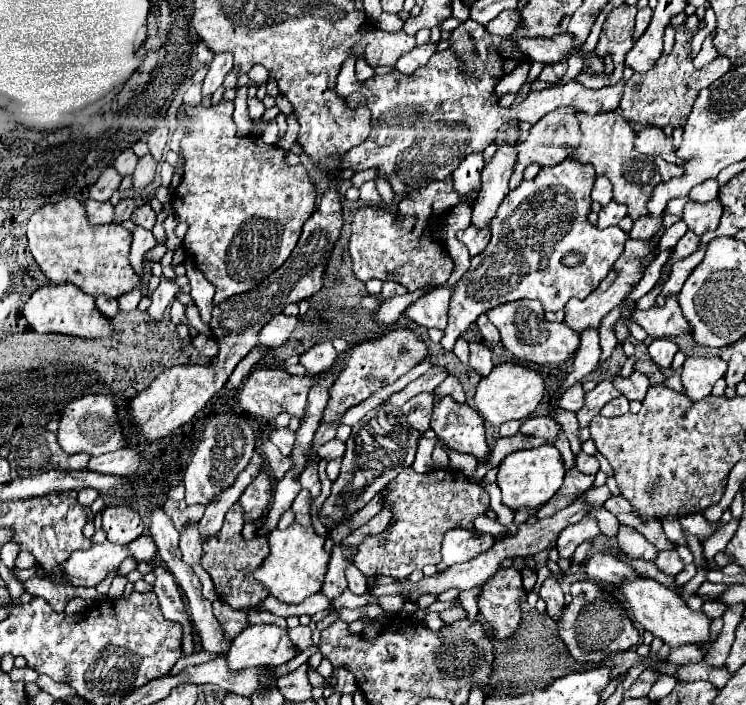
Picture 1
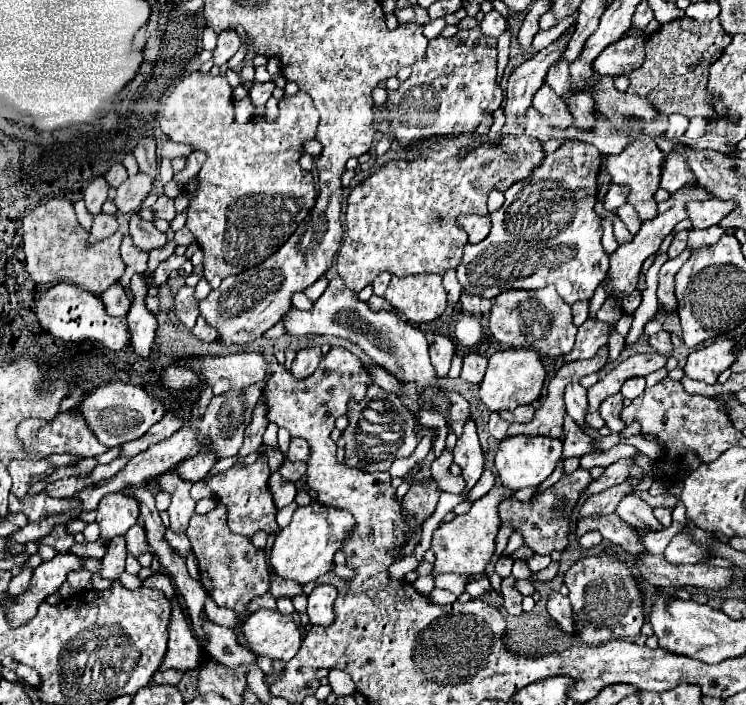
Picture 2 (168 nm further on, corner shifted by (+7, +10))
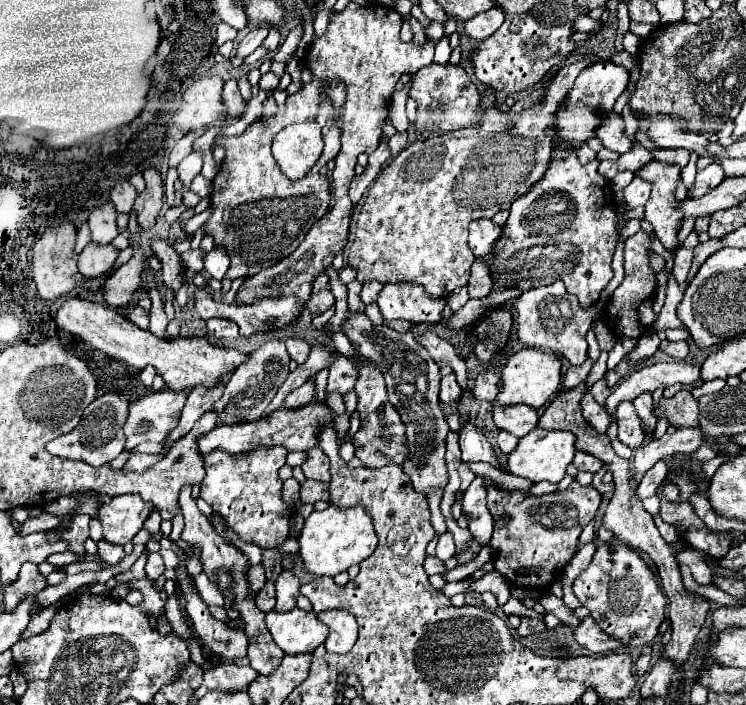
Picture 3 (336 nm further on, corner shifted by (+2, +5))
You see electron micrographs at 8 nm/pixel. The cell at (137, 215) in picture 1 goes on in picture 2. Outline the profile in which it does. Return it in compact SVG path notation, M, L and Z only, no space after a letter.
M132 214L130 236L140 250L154 250L166 244L166 234L160 232L152 222L142 220L138 214Z

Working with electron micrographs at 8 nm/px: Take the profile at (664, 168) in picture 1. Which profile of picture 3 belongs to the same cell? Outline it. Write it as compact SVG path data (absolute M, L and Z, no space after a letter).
M717 163L707 165L705 169L697 171L695 183L693 183L693 187L689 189L689 197L703 197L703 195L709 193L711 189L715 189L723 179L725 179L725 173L723 173L721 165L717 165Z

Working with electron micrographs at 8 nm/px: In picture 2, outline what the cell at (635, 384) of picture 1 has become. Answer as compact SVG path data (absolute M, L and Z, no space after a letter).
M630 378L622 386L622 396L634 400L634 398L638 398L644 392L644 388L646 388L646 380L644 378Z

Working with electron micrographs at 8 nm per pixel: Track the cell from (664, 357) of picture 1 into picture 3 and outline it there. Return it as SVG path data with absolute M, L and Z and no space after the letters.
M661 341L661 345L659 345L659 349L661 351L665 351L669 357L675 357L675 359L685 359L685 355L687 355L687 343L685 341L677 341L677 343L673 343L673 341Z

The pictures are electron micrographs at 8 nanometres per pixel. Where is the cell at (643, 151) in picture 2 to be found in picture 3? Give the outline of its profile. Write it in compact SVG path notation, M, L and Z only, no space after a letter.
M649 161L635 171L635 177L645 179L651 185L651 197L645 205L645 221L655 229L657 239L665 249L677 247L677 231L681 215L675 211L675 187L681 175L681 167L675 163Z

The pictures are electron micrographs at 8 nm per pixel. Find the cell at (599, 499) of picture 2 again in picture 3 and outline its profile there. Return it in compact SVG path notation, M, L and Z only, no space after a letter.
M659 461L659 463L655 463L655 467L651 467L651 469L643 475L641 483L637 485L637 489L635 489L637 499L639 499L639 501L645 501L647 497L653 497L653 495L657 493L659 485L663 483L663 479L667 477L667 473L669 473L669 465L667 465L667 461Z

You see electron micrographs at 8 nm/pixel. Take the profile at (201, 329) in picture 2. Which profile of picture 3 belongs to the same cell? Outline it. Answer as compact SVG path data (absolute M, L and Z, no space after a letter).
M207 319L207 333L217 339L237 339L239 327L229 319Z

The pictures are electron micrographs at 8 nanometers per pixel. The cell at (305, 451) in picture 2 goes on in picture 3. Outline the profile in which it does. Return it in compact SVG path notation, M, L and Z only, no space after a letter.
M313 447L311 451L307 451L307 459L301 465L303 473L307 479L317 479L317 481L329 481L329 459L327 455L323 455L323 451L319 451L319 447Z

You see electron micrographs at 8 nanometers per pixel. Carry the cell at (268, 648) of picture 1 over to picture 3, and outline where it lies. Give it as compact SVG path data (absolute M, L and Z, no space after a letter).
M299 607L287 613L269 611L265 625L275 645L287 655L311 653L327 637L327 627L317 619L317 615L313 611L307 613Z

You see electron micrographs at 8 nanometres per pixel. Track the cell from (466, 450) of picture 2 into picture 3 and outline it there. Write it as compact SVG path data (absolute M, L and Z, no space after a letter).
M475 477L469 489L463 495L463 515L467 515L469 531L479 539L479 543L487 545L493 533L493 517L487 511L487 489L483 485L483 477Z

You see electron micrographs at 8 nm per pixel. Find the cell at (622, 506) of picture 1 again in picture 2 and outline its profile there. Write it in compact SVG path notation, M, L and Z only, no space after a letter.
M630 494L626 500L622 500L622 502L618 504L616 512L618 512L618 516L620 516L622 520L626 520L630 526L636 526L636 528L642 526L644 532L658 532L658 530L664 528L664 526L654 518L652 508L650 508L644 500L640 500L638 496L634 496L634 494Z

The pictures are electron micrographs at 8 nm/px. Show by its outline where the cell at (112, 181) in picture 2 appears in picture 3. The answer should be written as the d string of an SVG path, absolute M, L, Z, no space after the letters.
M119 181L111 191L111 201L113 201L115 209L123 211L123 213L131 211L135 197L137 197L137 191L129 181Z

